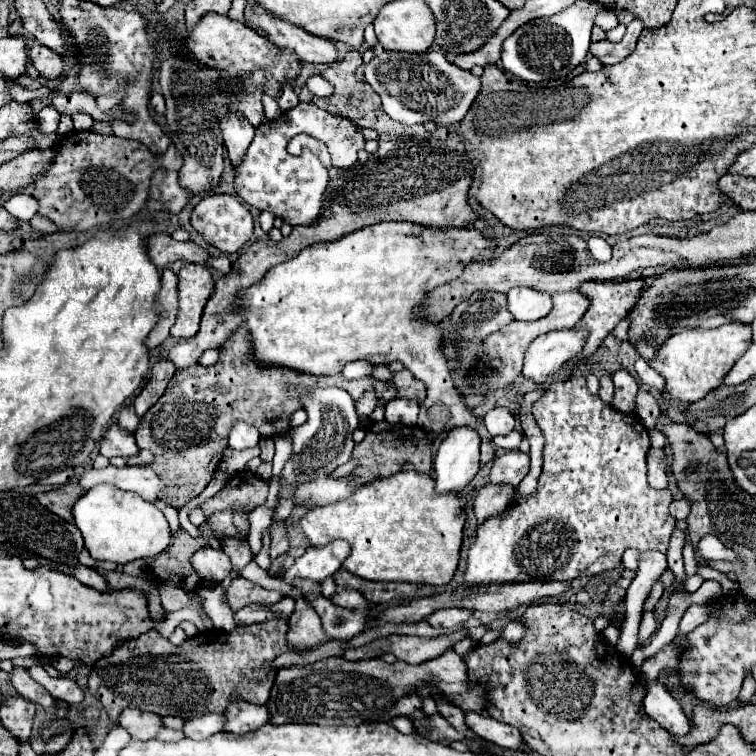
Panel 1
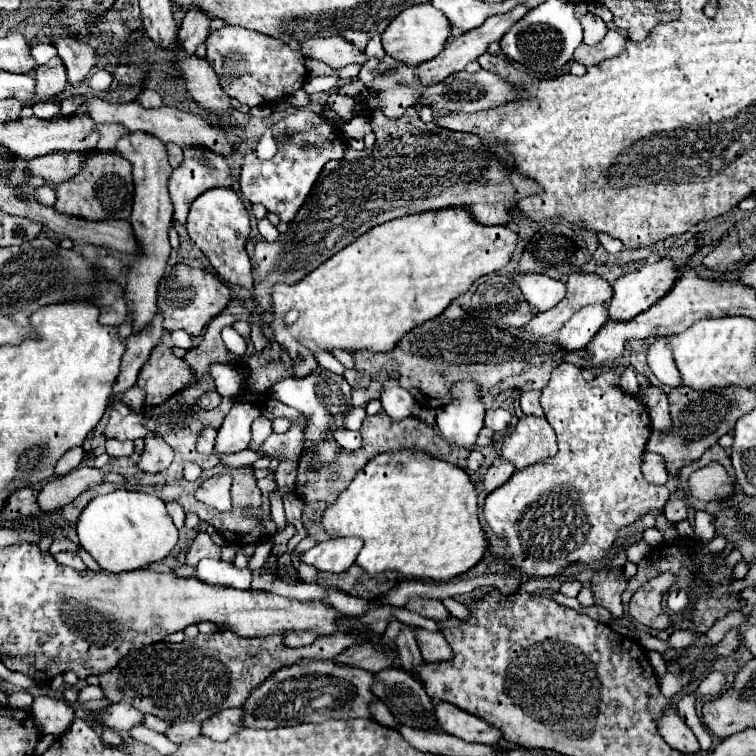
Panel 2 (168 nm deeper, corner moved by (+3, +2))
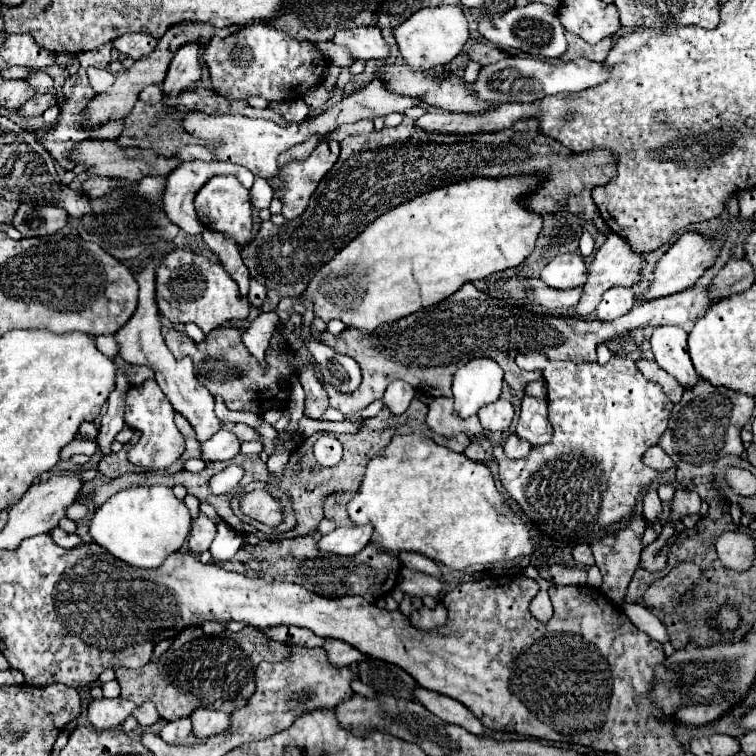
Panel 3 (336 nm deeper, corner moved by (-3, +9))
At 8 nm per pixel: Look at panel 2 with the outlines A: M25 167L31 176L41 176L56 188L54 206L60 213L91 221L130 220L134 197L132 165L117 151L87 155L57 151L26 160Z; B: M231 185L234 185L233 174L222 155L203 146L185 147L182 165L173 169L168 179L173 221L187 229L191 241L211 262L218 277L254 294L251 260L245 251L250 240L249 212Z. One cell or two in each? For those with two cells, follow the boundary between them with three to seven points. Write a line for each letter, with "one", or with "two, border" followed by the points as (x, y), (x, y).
A: two, border (86, 155), (79, 172), (55, 187)
B: two, border (229, 188), (226, 186), (215, 186), (205, 190), (190, 205), (185, 226)

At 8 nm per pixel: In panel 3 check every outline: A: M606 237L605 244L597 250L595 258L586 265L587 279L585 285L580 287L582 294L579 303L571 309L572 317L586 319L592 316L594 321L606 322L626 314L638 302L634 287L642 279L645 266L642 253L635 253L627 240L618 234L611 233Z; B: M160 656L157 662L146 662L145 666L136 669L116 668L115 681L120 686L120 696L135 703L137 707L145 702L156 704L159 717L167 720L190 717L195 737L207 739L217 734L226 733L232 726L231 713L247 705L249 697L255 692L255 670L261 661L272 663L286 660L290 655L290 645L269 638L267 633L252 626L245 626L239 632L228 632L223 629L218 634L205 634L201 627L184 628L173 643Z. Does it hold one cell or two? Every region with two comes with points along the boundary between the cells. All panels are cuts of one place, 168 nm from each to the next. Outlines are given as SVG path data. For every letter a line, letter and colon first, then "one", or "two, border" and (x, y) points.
A: two, border (633, 287), (610, 287), (596, 303), (592, 316)
B: two, border (230, 713), (215, 709), (197, 708), (190, 716)

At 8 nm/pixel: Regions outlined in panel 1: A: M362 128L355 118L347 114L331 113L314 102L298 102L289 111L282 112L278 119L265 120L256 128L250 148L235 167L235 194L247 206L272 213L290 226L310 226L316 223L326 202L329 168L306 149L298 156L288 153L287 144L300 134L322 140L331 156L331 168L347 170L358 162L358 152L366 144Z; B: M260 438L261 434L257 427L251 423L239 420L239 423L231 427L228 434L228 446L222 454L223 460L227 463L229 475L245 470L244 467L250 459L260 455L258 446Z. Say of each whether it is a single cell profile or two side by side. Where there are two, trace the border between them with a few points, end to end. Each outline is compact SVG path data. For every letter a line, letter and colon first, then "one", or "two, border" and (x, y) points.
A: one
B: two, border (257, 445), (245, 449), (228, 446)

